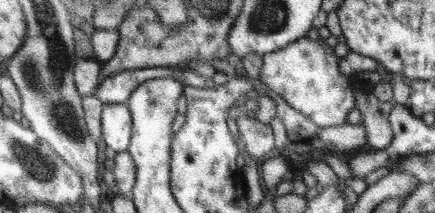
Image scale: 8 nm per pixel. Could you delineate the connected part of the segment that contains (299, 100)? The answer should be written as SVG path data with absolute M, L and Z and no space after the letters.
M304 36L293 41L286 48L266 53L259 71L259 81L283 97L296 111L311 119L318 127L338 126L345 123L346 116L355 108L354 94L363 89L356 76L347 77L341 73L339 61L340 59L335 56L334 49L326 45L325 38L320 36L318 40L310 40Z

